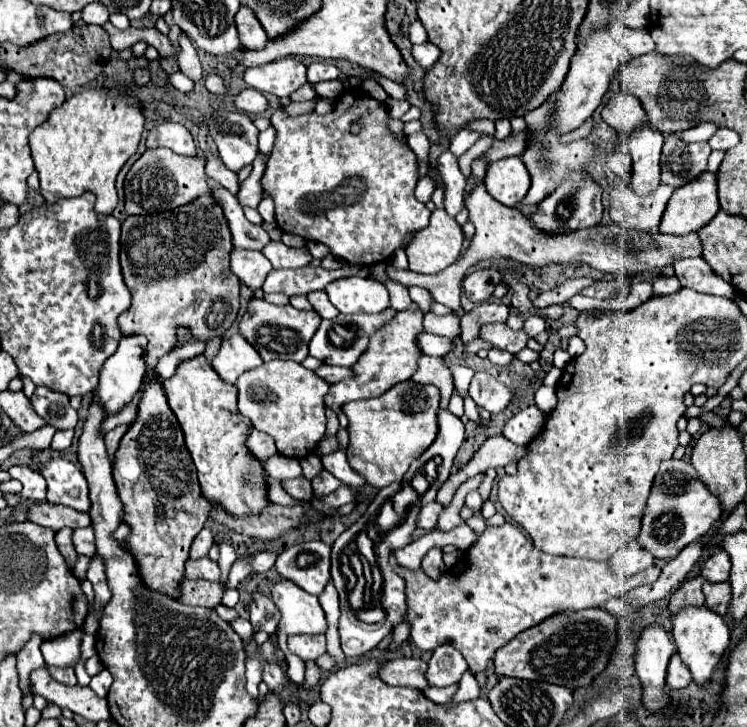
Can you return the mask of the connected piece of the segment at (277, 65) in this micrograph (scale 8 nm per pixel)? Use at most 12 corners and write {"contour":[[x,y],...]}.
{"contour":[[281,58],[247,68],[245,82],[273,96],[307,84],[307,66]]}

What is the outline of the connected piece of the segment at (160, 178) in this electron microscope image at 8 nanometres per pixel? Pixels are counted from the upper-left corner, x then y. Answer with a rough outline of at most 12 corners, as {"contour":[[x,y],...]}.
{"contour":[[145,150],[125,212],[157,214],[207,194],[205,160]]}

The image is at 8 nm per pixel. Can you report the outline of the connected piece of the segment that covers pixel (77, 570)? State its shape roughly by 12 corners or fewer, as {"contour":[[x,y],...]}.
{"contour":[[79,556],[75,560],[73,574],[85,580],[91,558]]}

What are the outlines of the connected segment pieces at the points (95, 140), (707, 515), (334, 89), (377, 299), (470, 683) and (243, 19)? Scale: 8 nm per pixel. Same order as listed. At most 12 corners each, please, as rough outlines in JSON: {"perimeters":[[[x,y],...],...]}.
{"perimeters":[[[87,86],[29,136],[45,202],[117,206],[141,98]],[[687,460],[653,480],[637,542],[675,558],[721,518]],[[341,80],[311,84],[319,98],[335,100],[343,94]],[[341,278],[325,288],[343,314],[389,308],[385,284]],[[465,670],[459,690],[449,704],[475,700],[479,686],[471,670]],[[251,10],[235,16],[241,46],[263,50],[267,34]]]}

